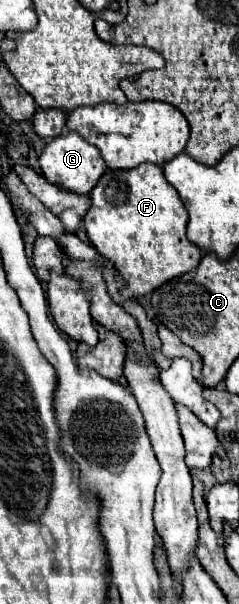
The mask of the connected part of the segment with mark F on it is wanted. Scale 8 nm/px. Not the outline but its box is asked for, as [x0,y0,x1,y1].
[84,163,202,297]

